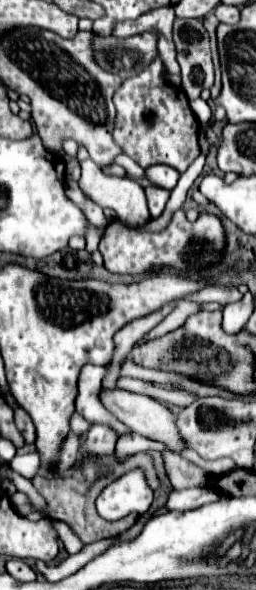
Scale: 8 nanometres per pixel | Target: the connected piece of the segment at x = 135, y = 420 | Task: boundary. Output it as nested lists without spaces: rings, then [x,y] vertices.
[[[114,388],[114,390],[100,390],[98,394],[102,406],[112,412],[120,422],[124,422],[130,430],[146,436],[146,438],[152,438],[152,440],[160,440],[164,444],[168,444],[174,452],[180,452],[184,450],[184,442],[182,442],[182,436],[178,434],[178,430],[174,430],[174,414],[158,400],[150,398],[150,396],[144,396],[144,394],[134,394],[134,392],[126,392],[126,390],[120,390],[120,388]]]

